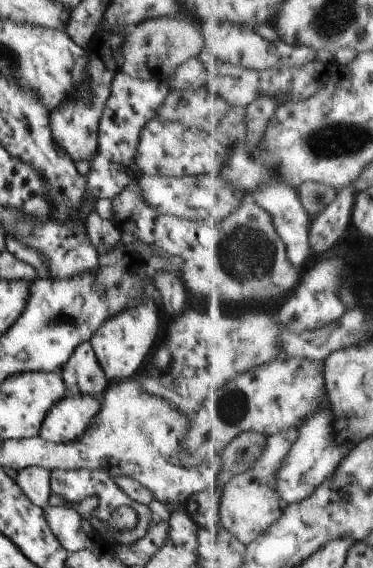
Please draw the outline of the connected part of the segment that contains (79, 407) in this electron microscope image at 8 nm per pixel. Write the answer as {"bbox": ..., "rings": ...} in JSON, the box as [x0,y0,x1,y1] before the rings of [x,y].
{"bbox":[40,394,101,445],"rings":[[[66,394],[45,416],[40,437],[56,445],[79,440],[100,408],[101,397]]]}

